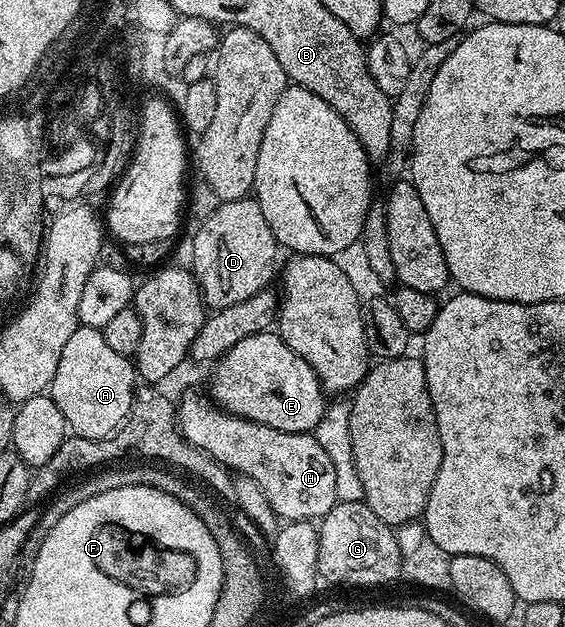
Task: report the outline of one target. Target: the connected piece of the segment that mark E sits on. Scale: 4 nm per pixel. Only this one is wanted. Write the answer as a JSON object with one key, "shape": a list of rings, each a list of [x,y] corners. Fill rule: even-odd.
{"shape":[[[268,330],[255,333],[251,337],[243,337],[239,345],[232,347],[222,359],[212,364],[211,371],[213,376],[209,379],[207,391],[212,402],[220,410],[227,411],[230,415],[237,415],[240,419],[250,419],[287,433],[303,435],[316,432],[327,406],[327,392],[321,386],[319,377],[311,369],[311,365],[307,365],[307,361],[303,361],[299,353],[290,349],[280,334]]]}

